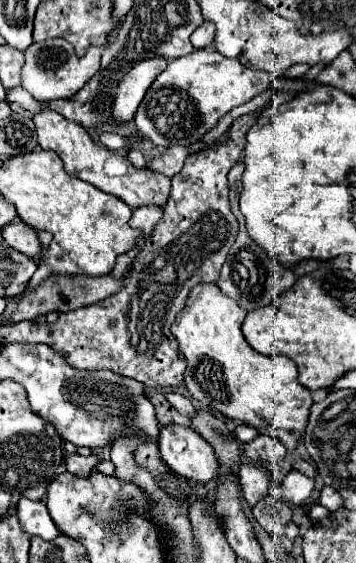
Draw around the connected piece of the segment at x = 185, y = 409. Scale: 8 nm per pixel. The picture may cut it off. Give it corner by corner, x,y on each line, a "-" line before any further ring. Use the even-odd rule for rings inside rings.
167,392
165,398
167,398
183,416
191,416
193,404
191,404
191,400
189,400
187,396
183,396
183,394
179,394
179,392

